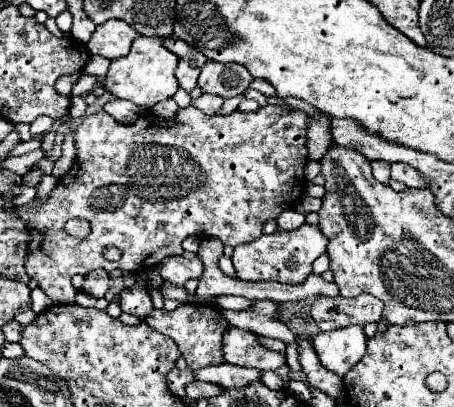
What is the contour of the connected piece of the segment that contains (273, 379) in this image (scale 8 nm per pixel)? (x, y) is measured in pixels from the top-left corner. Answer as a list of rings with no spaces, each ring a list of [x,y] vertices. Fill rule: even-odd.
[[[262,371],[261,381],[273,390],[279,390],[286,387],[286,383],[273,371]]]

